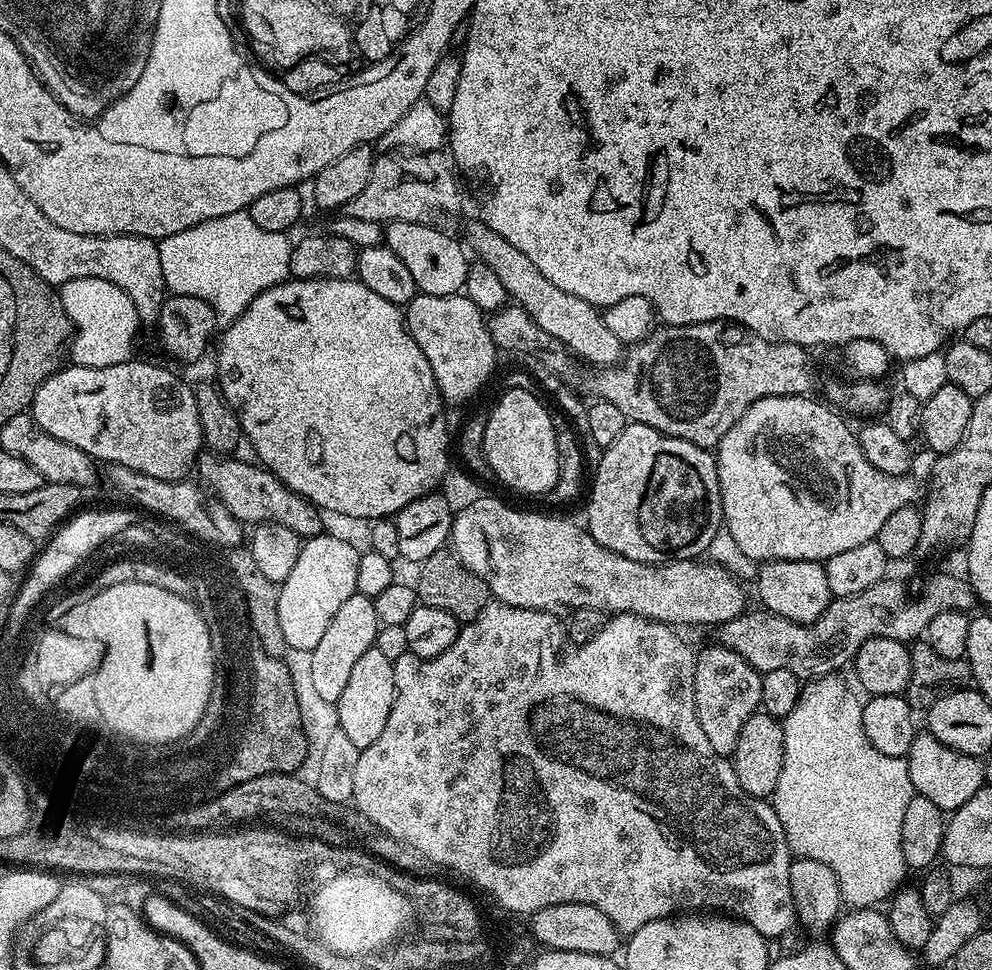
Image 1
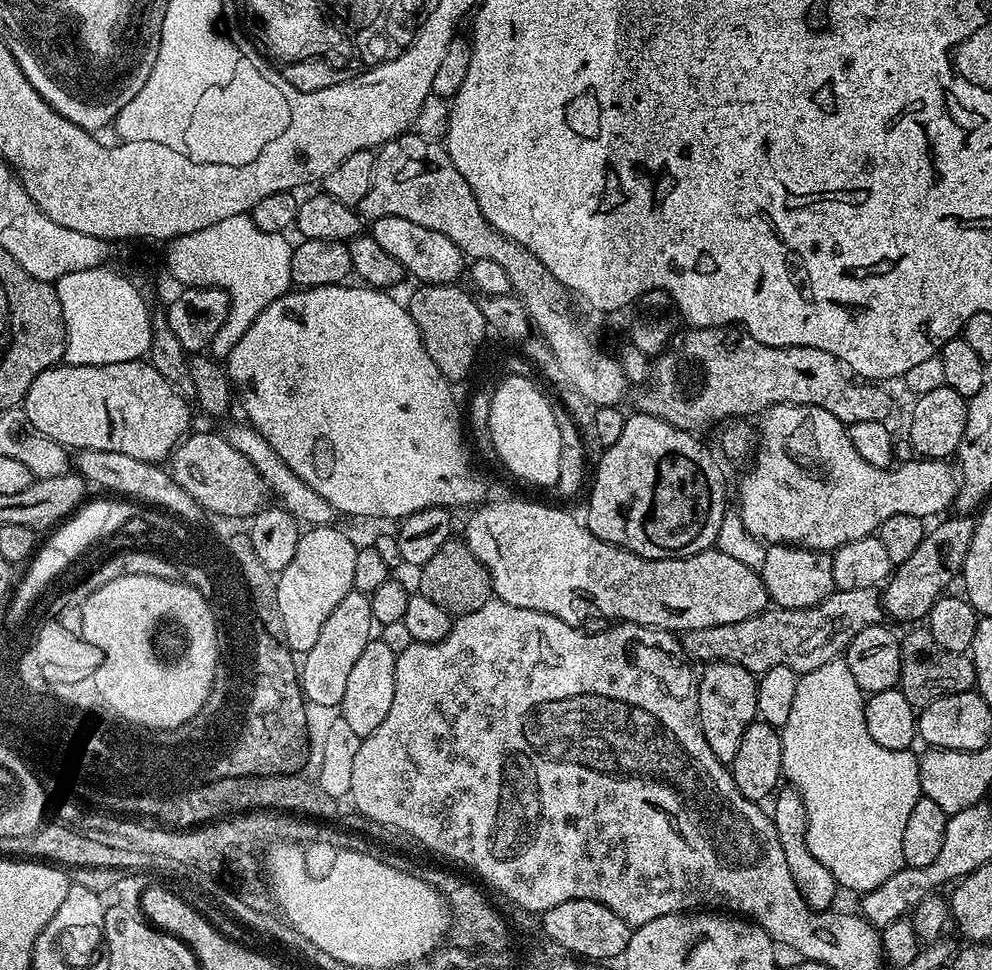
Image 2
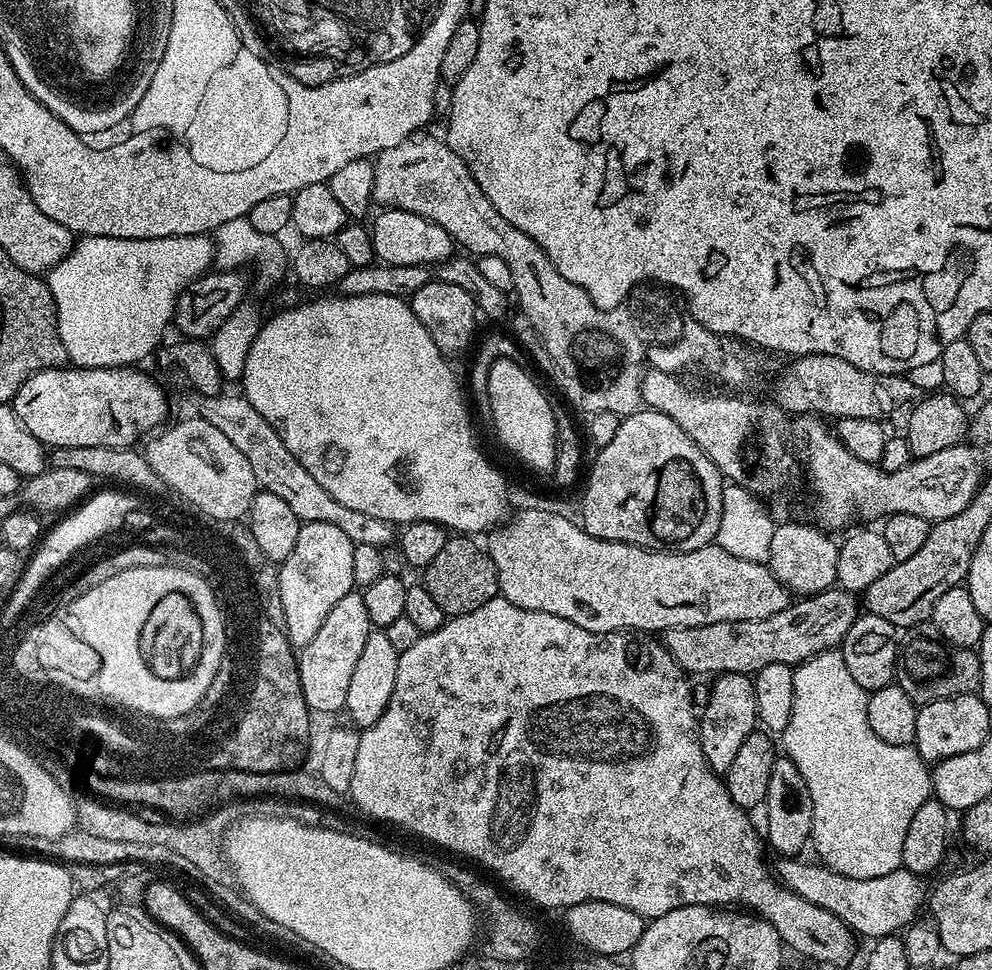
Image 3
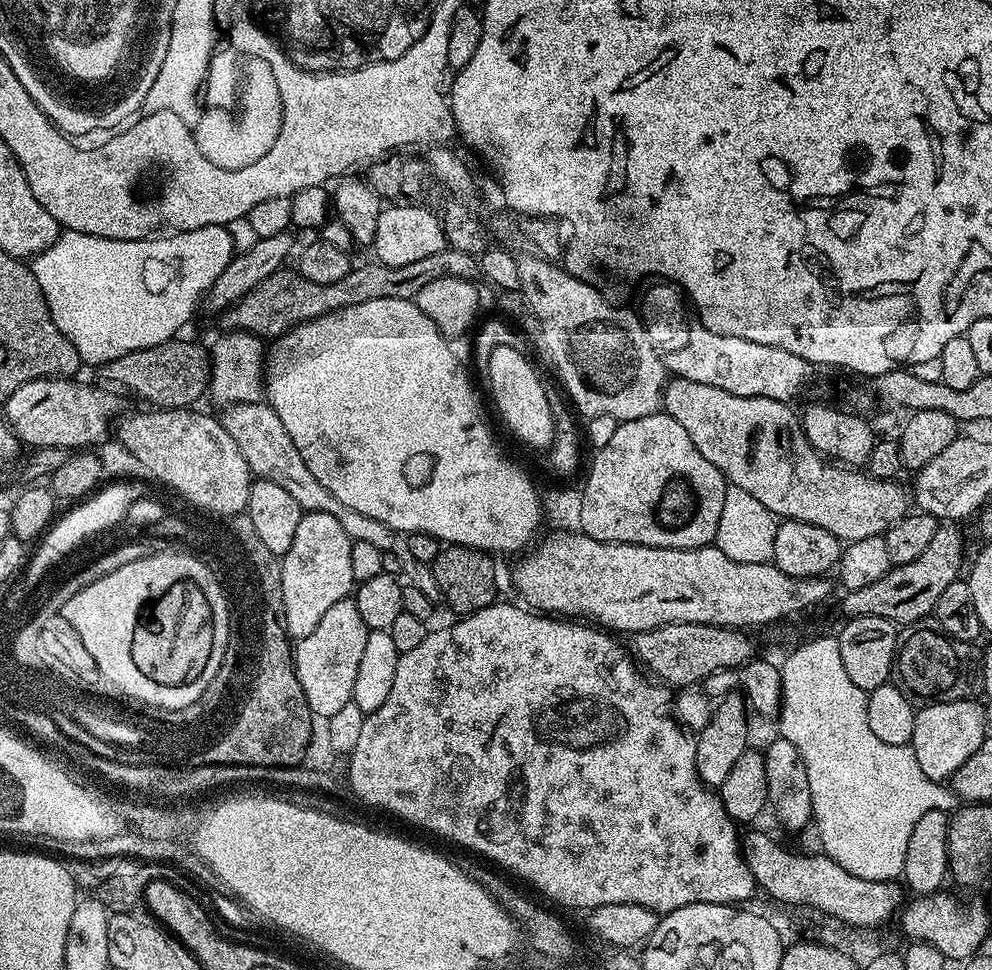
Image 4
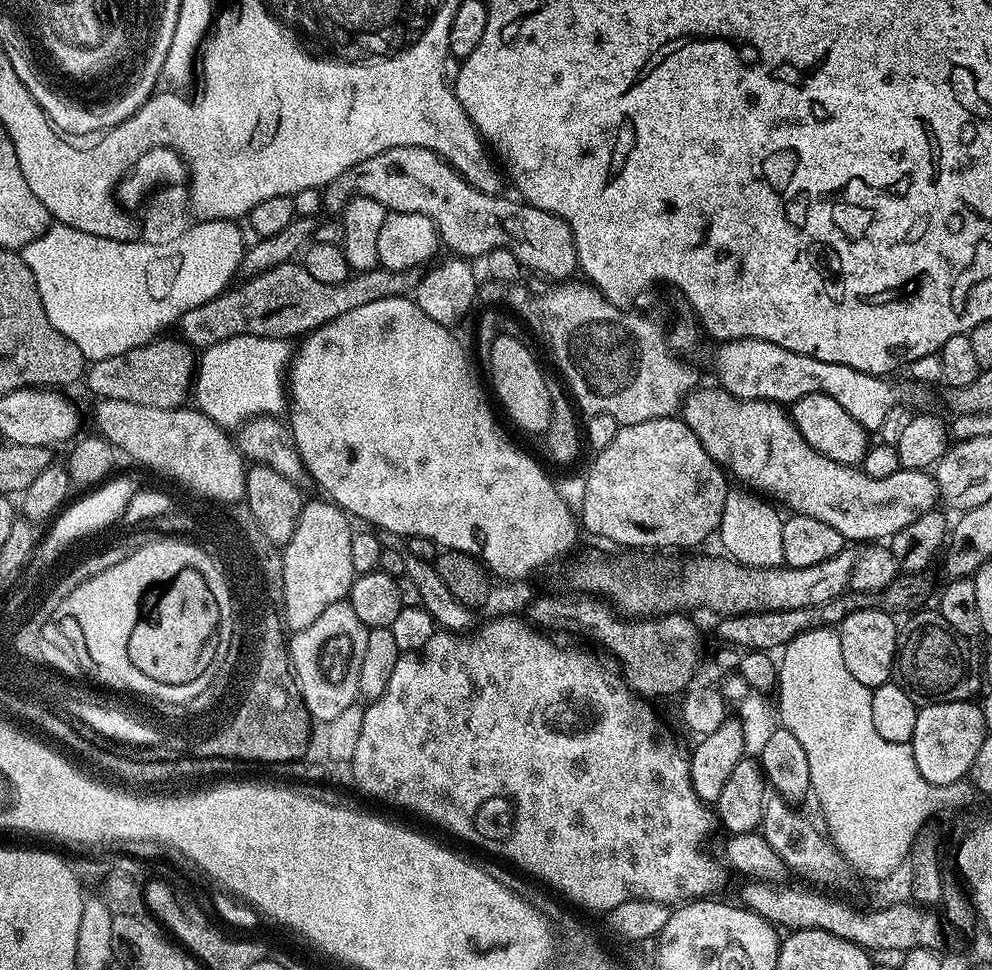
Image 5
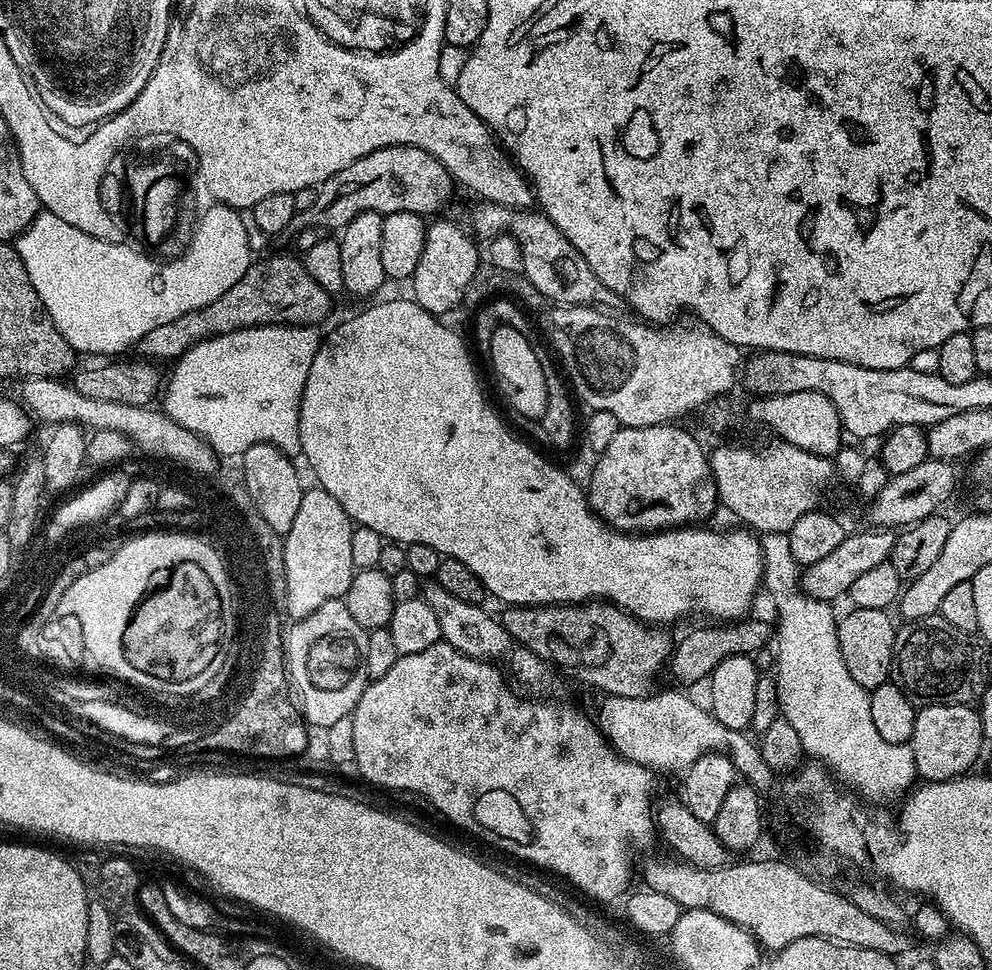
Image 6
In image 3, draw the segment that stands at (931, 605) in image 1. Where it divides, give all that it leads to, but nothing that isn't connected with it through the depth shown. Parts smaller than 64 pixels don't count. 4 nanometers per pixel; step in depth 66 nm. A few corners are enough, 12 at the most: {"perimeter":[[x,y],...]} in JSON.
{"perimeter":[[833,586],[770,618],[671,628],[685,673],[754,674],[839,649],[858,615]]}

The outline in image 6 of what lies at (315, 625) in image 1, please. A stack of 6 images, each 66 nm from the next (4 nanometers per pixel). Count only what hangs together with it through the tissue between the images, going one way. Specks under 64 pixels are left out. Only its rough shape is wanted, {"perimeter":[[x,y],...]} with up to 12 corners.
{"perimeter":[[322,487],[284,542],[295,621],[350,590],[352,519]]}

